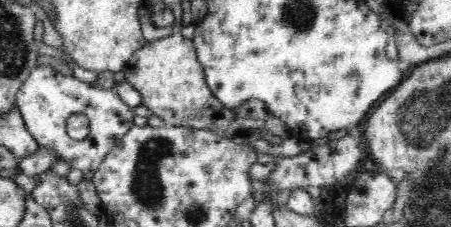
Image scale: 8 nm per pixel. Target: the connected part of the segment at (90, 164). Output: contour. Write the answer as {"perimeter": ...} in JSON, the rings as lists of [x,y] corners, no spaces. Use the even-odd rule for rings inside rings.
{"perimeter":[[[37,64],[31,70],[16,94],[16,104],[38,146],[57,152],[58,158],[71,162],[70,168],[81,170],[83,180],[92,180],[103,159],[134,125],[135,114],[113,88],[103,89],[73,75],[61,74],[49,65]],[[79,113],[90,120],[89,136],[83,141],[71,138],[66,132],[67,119]]]}

